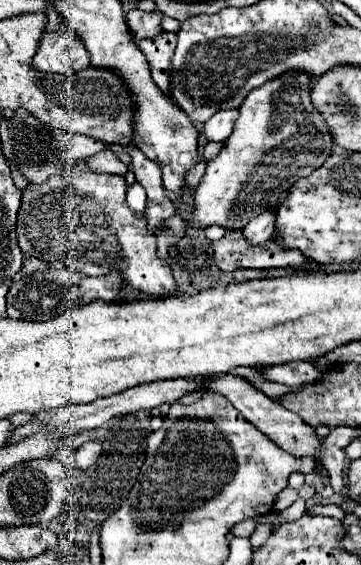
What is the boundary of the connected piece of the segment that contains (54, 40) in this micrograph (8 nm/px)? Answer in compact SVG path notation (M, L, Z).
M63 28L57 34L43 34L39 42L39 50L33 56L31 68L37 72L53 72L53 74L73 74L89 66L89 54L83 44Z

